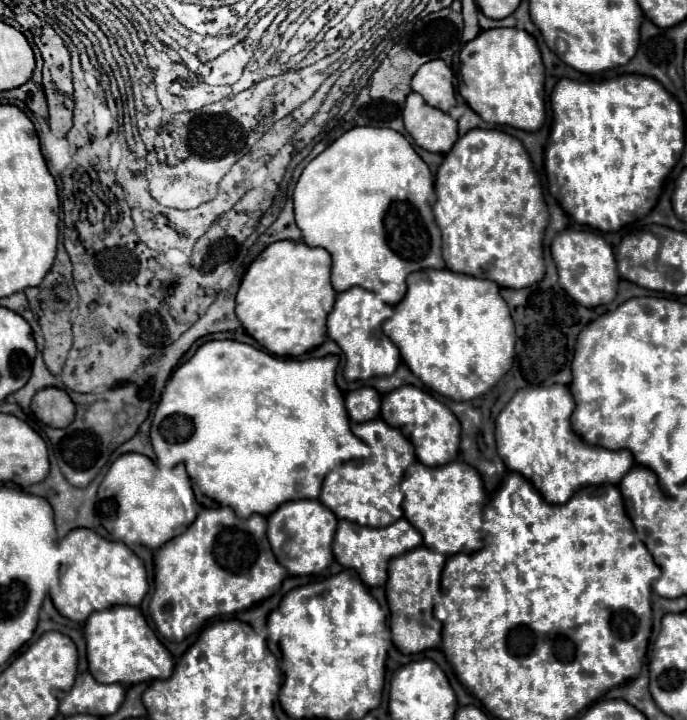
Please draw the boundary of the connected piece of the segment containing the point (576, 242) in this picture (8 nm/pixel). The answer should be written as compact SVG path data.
M565 229L557 233L557 237L551 243L551 253L557 265L559 283L565 287L565 293L581 303L583 307L597 307L607 305L617 295L619 275L617 275L617 263L613 249L607 245L607 241L591 231L577 231L577 229Z

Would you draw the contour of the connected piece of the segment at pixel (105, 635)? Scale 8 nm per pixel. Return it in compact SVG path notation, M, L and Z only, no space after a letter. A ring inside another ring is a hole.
M117 605L107 611L95 611L85 627L89 671L99 683L135 685L151 679L167 679L173 673L173 657L155 637L137 607Z

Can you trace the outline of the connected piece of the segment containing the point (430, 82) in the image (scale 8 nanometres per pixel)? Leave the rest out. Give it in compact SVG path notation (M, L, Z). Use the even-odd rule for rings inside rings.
M443 59L421 65L413 77L411 87L425 99L425 103L437 107L439 111L449 111L455 105L453 71Z

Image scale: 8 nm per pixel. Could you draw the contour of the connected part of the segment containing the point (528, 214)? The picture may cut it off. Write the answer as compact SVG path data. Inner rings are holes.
M471 129L459 137L437 169L435 193L437 203L433 205L433 215L443 235L443 259L449 271L493 279L499 287L509 289L531 287L543 279L543 231L549 221L549 211L533 163L519 139L497 129Z

